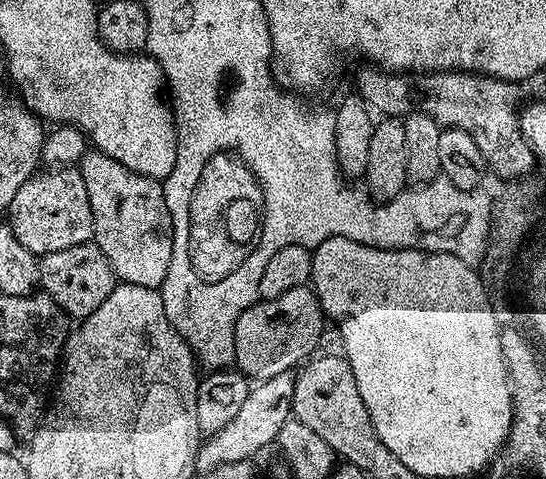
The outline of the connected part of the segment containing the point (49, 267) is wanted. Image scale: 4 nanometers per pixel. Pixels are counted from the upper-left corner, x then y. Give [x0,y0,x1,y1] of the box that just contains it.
[38,241,116,320]

